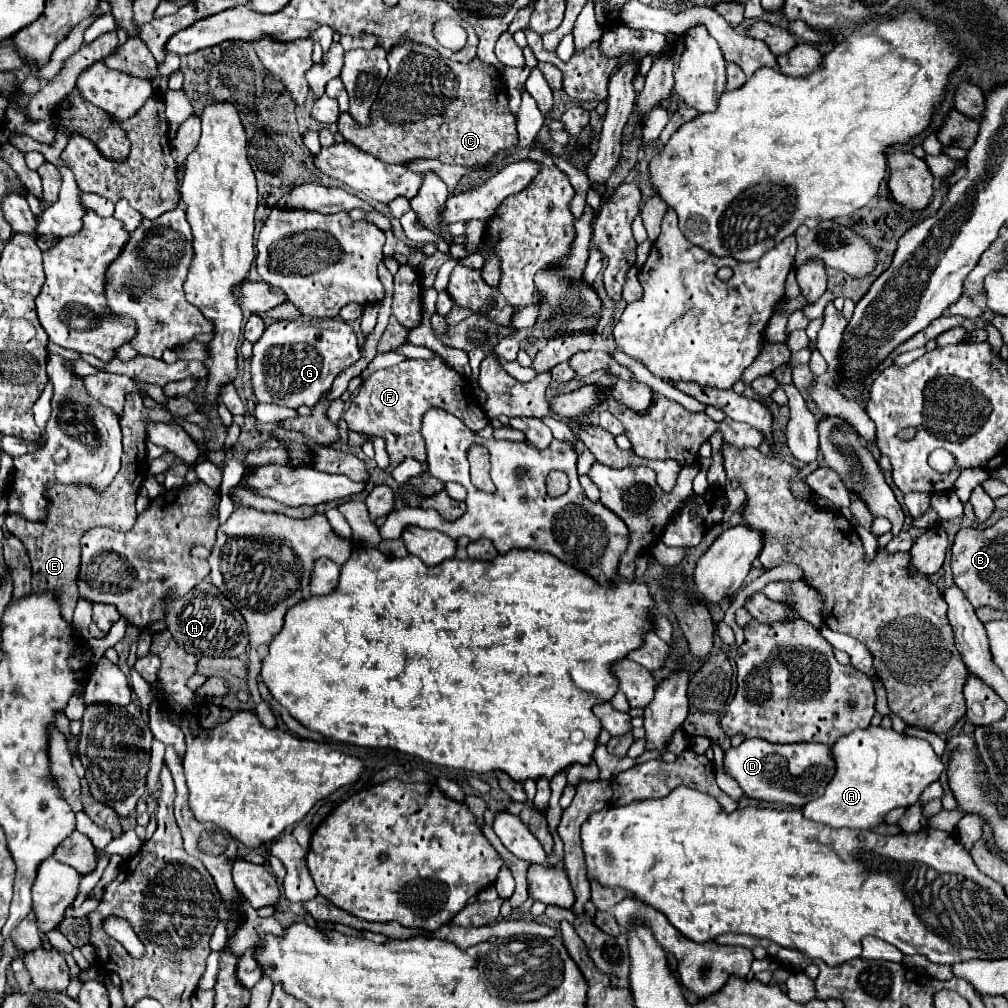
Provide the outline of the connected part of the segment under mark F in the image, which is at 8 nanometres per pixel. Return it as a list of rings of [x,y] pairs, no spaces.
[[[434,354],[430,360],[402,360],[392,368],[372,374],[364,380],[358,394],[352,398],[352,404],[344,412],[344,418],[348,428],[354,432],[384,436],[390,458],[388,474],[392,474],[392,470],[406,458],[426,462],[426,450],[420,436],[420,420],[422,414],[432,406],[454,412],[454,416],[458,416],[470,430],[482,430],[488,424],[484,410],[476,402],[470,380],[450,368],[440,358],[440,354]]]

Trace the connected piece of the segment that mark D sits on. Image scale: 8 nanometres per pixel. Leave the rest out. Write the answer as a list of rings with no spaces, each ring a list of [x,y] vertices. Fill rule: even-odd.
[[[748,738],[740,746],[730,746],[724,752],[724,772],[730,774],[752,800],[802,808],[824,794],[830,776],[834,776],[834,762],[830,748],[824,744],[772,744],[762,738]]]

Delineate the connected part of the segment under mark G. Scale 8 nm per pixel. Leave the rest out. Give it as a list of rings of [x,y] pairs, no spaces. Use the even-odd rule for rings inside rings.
[[[276,320],[254,344],[250,372],[256,402],[288,408],[314,406],[332,380],[360,358],[356,332],[344,320]]]

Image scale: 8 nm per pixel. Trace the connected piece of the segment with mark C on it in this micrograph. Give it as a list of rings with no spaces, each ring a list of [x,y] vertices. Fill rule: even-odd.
[[[402,40],[388,52],[390,72],[384,78],[378,98],[370,108],[370,124],[360,126],[350,112],[338,118],[338,132],[344,140],[368,150],[388,164],[412,160],[440,160],[442,164],[488,164],[492,156],[518,142],[516,118],[508,110],[508,92],[502,74],[482,60],[466,64],[452,62],[426,48]]]

